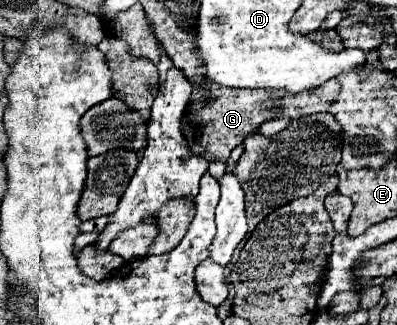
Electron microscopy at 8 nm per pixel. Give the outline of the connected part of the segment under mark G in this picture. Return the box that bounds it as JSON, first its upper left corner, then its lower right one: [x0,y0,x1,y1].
[182,79,340,161]

